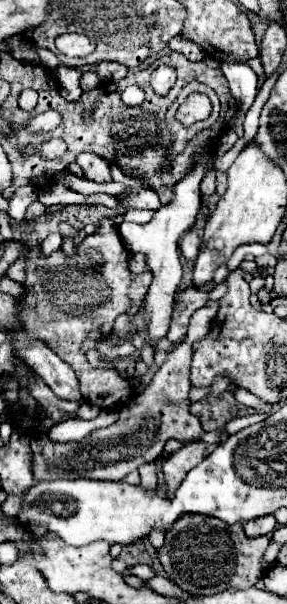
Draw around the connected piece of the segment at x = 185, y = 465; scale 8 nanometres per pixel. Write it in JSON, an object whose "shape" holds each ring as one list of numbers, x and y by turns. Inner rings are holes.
{"shape":[[204,441,184,443,182,449,168,455,162,463,162,471,166,477,166,495,174,497,174,493,180,487,180,483,184,481,186,473,204,459,206,459,206,443]]}

